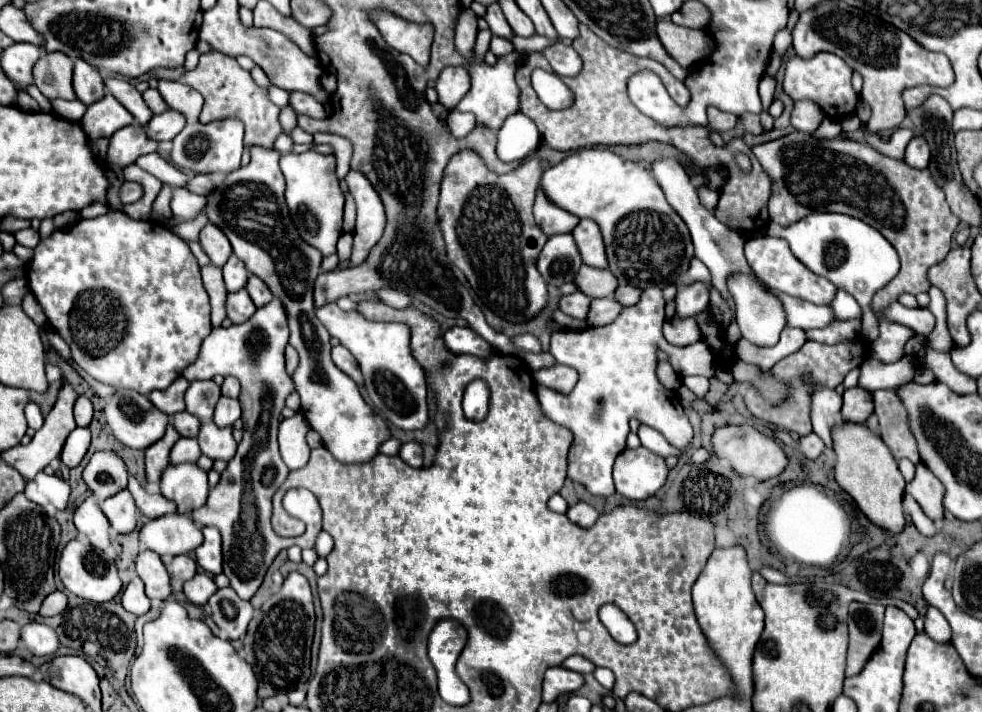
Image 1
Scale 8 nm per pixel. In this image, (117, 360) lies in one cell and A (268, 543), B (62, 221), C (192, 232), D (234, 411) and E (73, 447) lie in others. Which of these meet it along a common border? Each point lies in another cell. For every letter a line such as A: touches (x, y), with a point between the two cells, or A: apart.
A: touches (198, 353)
B: touches (68, 226)
C: touches (179, 236)
D: apart
E: apart

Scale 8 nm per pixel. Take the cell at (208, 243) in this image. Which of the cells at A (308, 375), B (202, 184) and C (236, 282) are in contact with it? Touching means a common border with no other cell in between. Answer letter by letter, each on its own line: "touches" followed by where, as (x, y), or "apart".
A: touches (223, 233)
B: apart
C: touches (226, 261)

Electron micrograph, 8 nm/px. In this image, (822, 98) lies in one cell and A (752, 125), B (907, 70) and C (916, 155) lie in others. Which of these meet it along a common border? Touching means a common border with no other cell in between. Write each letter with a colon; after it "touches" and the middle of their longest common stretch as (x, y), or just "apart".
A: apart
B: touches (828, 52)
C: apart

